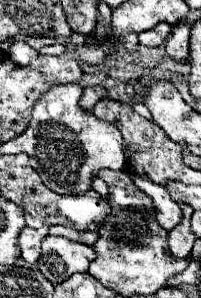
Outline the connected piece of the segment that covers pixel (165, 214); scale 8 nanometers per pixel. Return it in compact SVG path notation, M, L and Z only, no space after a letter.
M133 176L133 180L147 196L153 198L153 204L157 210L157 222L165 230L173 230L183 220L183 214L181 214L181 206L177 206L177 202L169 196L167 188L161 184L153 184L145 178L137 178L137 176Z

